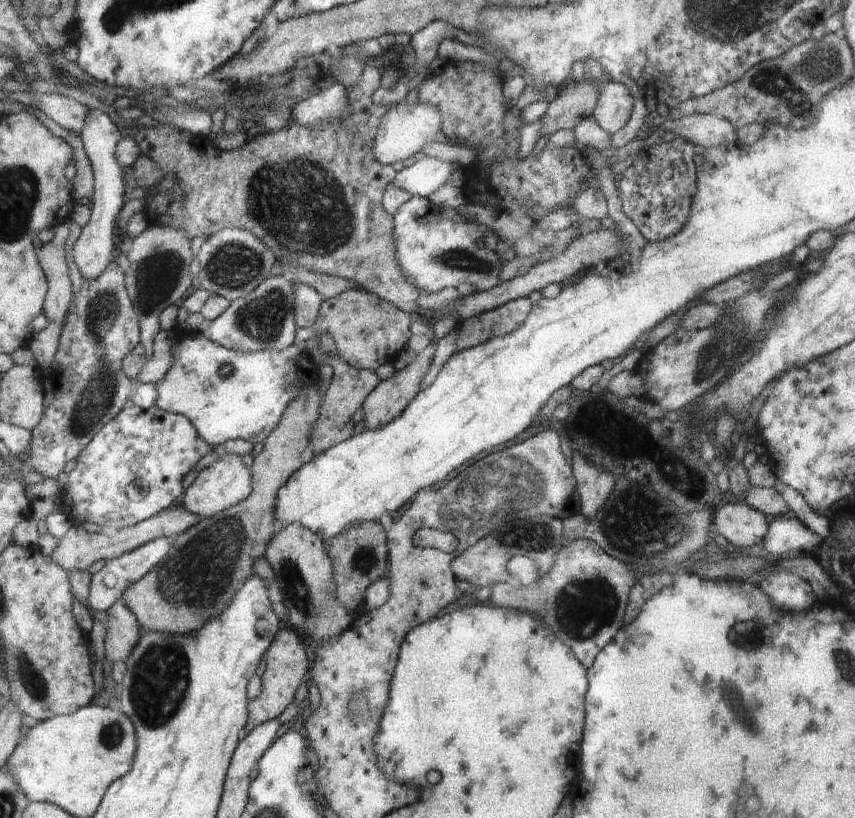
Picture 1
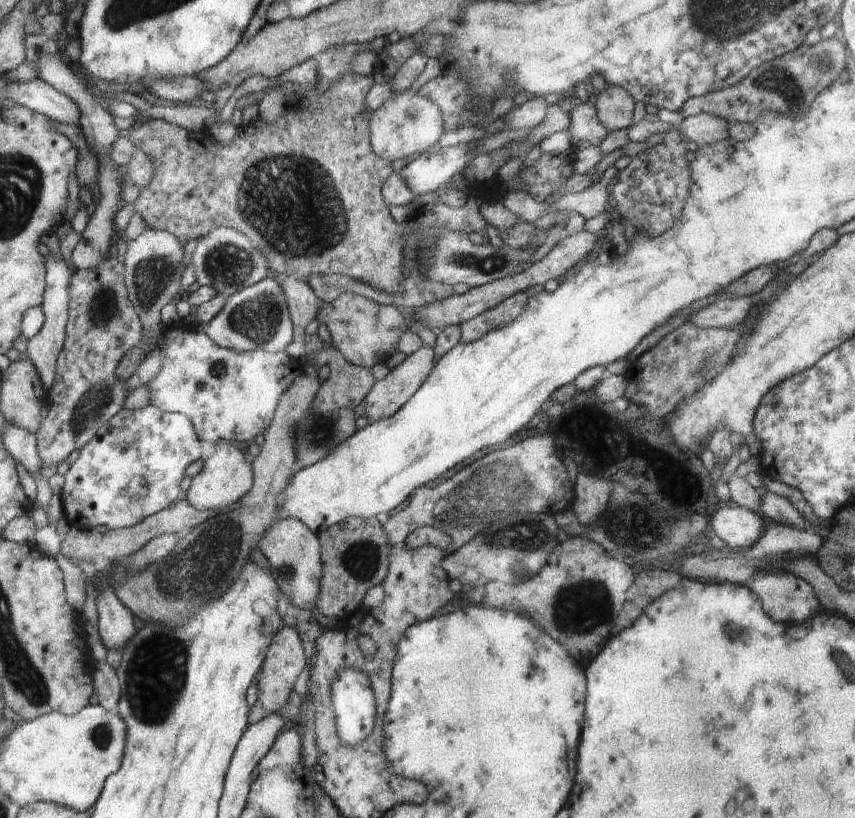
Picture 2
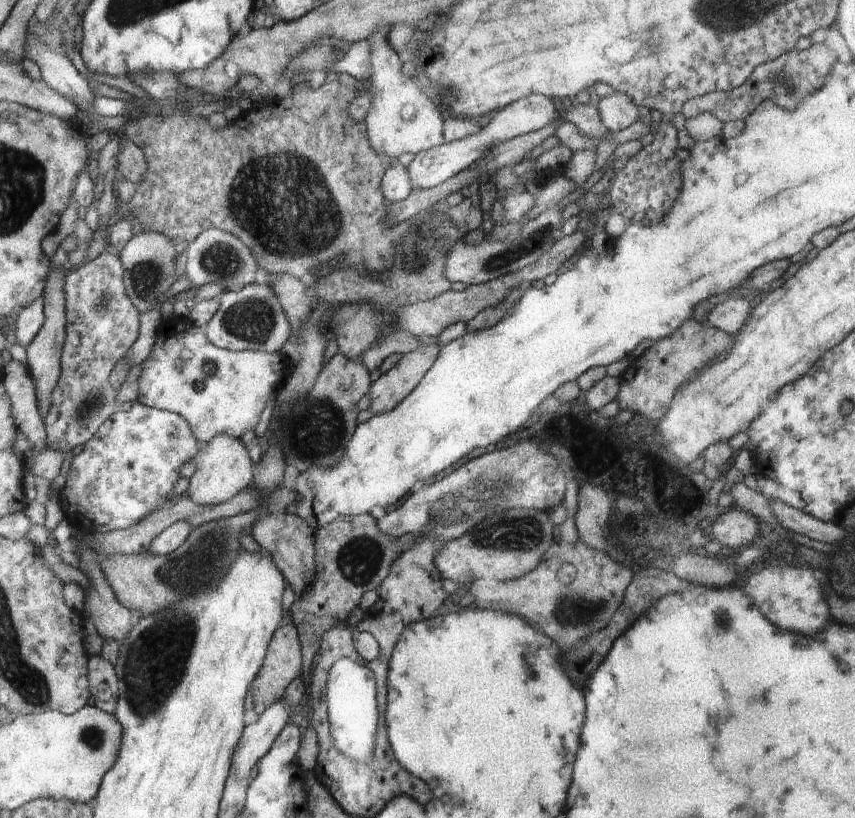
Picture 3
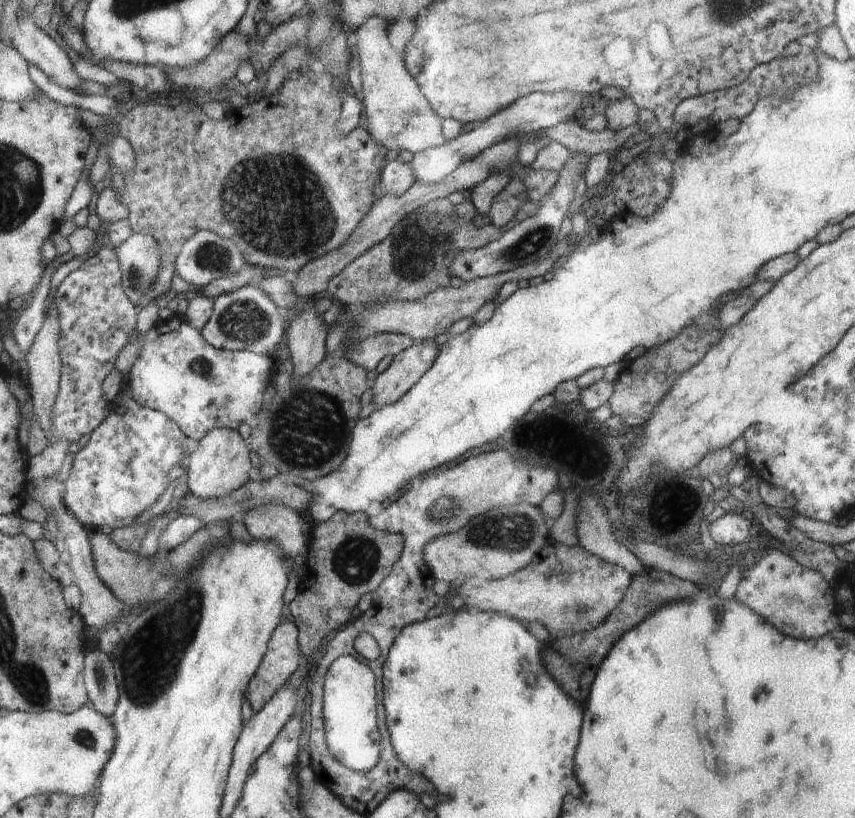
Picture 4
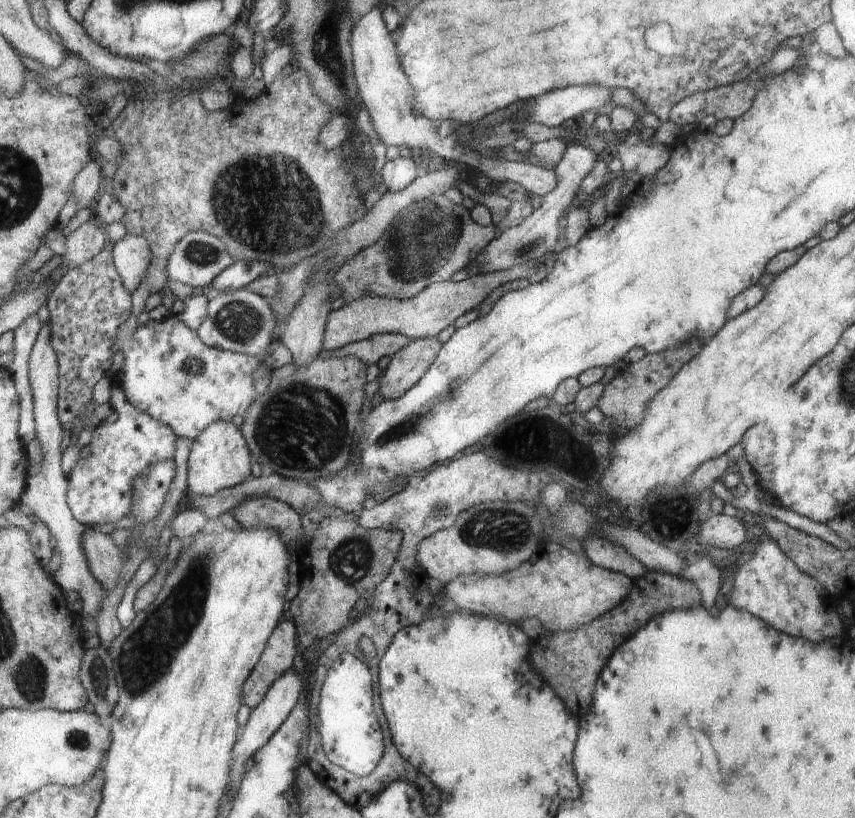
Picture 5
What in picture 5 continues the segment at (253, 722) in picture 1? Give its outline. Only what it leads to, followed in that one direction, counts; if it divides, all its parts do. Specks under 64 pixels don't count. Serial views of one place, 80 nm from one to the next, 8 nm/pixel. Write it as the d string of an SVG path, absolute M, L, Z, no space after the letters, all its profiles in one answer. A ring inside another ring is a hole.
M285 618L272 631L245 684L243 699L251 710L262 704L274 682L292 668L292 658L296 654L296 629L290 618Z

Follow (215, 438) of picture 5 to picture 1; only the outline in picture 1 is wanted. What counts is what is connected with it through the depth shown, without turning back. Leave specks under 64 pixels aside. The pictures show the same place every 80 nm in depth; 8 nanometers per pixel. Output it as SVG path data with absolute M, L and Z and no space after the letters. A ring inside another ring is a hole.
M220 450L219 458L211 466L199 472L184 495L183 507L188 512L198 515L200 519L214 516L217 512L242 503L251 495L250 488L253 488L253 484L250 484L250 472L246 470L244 463L238 460L238 455Z

